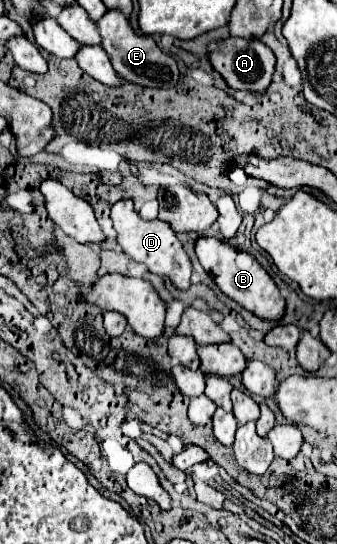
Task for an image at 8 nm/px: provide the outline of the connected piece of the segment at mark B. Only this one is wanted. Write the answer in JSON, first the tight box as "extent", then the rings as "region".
{"extent":[195,237,285,319],"region":[[[201,237],[197,241],[195,247],[197,259],[203,265],[203,269],[217,279],[219,289],[231,297],[233,301],[237,301],[241,307],[245,307],[247,311],[255,313],[261,319],[279,319],[285,311],[285,301],[279,295],[277,285],[273,283],[273,279],[269,277],[269,273],[257,263],[257,259],[251,253],[239,251],[231,245],[227,245],[225,241],[213,239],[213,237]]]}

